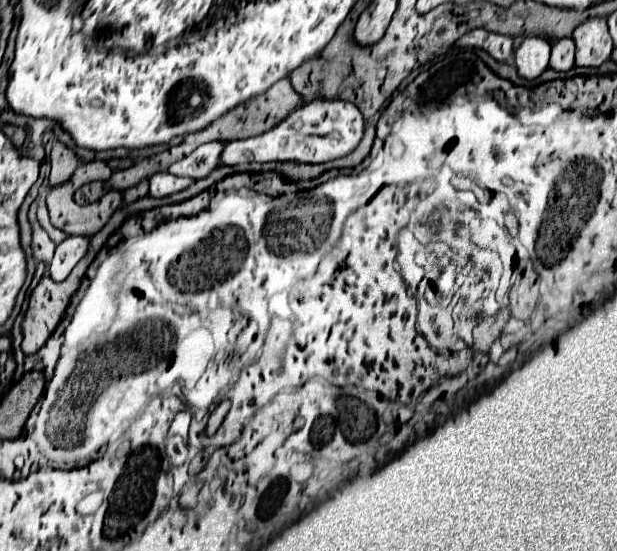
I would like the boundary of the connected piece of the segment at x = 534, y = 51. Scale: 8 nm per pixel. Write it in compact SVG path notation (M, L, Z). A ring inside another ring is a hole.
M525 37L514 53L514 65L519 76L528 81L540 77L544 73L542 65L548 65L551 47L552 45L542 37Z

